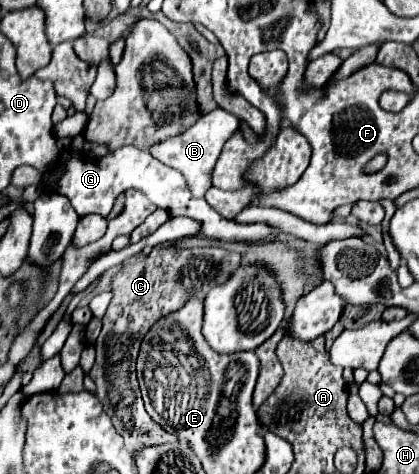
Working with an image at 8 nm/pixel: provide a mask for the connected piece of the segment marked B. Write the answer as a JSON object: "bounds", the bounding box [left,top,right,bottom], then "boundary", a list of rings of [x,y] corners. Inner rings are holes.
{"bounds":[150,107,238,197],"boundary":[[[218,107],[212,113],[200,117],[186,131],[174,135],[174,137],[168,137],[160,143],[154,143],[150,147],[150,155],[156,157],[160,163],[172,167],[172,169],[178,169],[186,177],[186,183],[188,183],[192,195],[204,197],[204,193],[212,187],[210,171],[214,169],[214,163],[218,161],[218,155],[220,155],[226,139],[230,139],[230,135],[236,131],[236,127],[238,127],[238,119],[232,113]]]}

